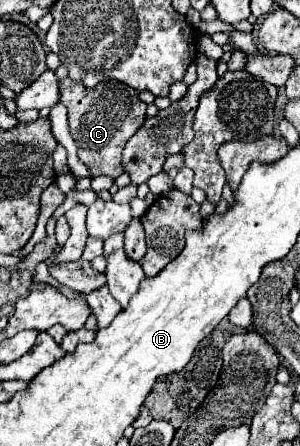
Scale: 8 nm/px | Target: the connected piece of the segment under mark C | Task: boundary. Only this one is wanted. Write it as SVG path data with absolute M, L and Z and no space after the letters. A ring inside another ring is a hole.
M71 78L59 80L61 104L69 108L69 130L77 142L79 160L91 170L91 176L107 174L117 178L123 174L121 168L121 150L125 142L135 134L135 130L145 120L147 104L137 98L137 92L121 82L101 82L95 88L85 88Z

